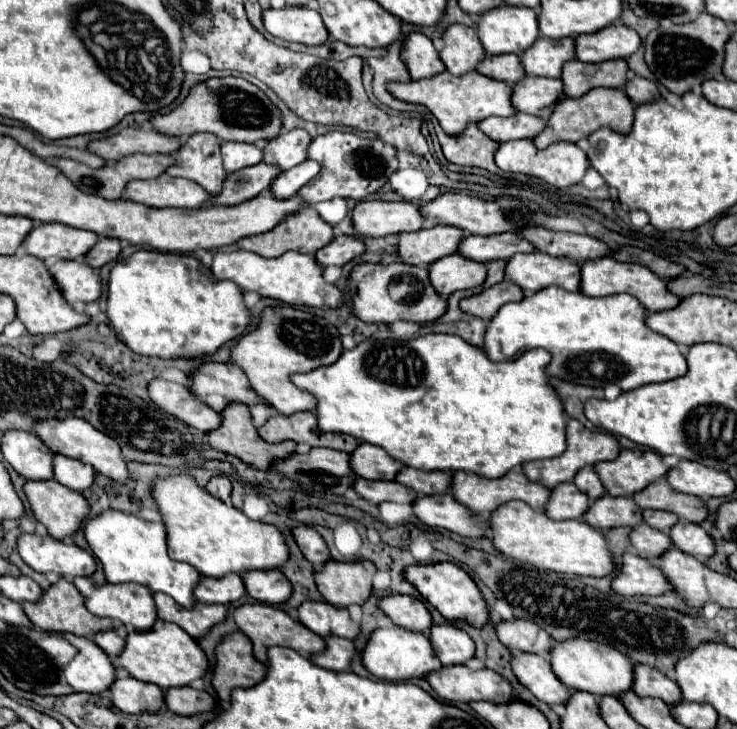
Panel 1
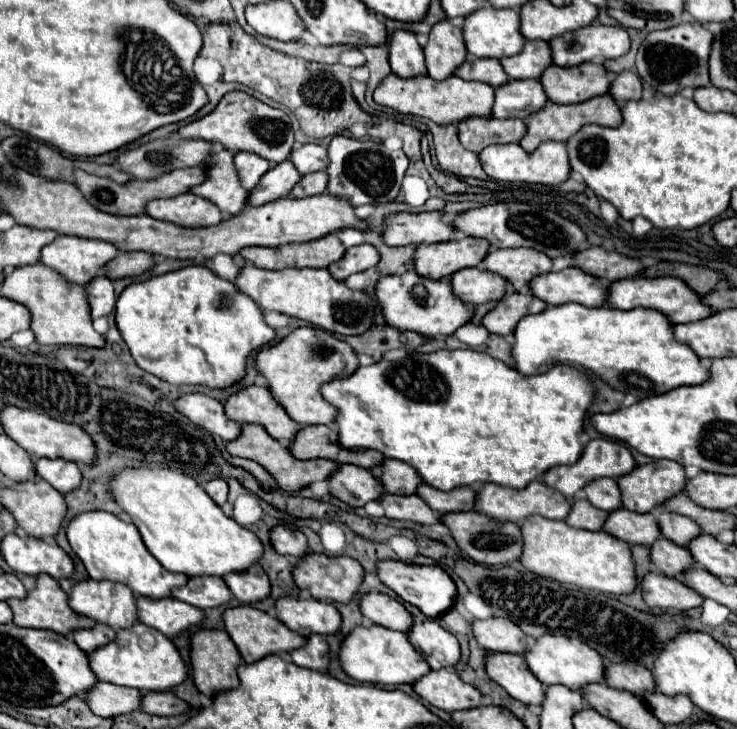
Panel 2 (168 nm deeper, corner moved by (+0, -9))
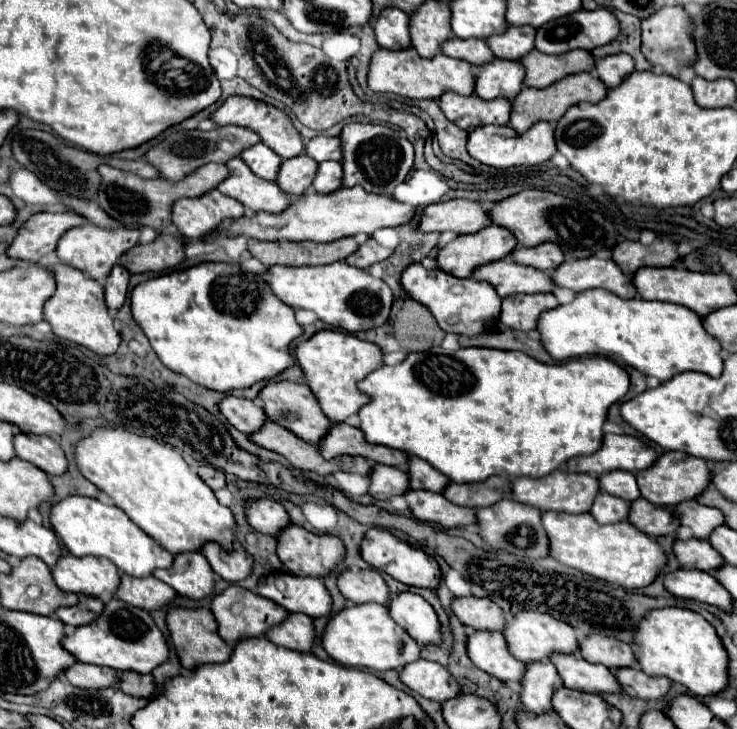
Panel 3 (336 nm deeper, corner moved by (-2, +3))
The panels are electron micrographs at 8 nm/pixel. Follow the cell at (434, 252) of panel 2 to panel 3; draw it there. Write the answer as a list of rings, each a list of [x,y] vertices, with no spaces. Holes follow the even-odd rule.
[[[497,224],[475,234],[461,234],[437,252],[437,266],[457,278],[469,278],[473,268],[505,258],[517,246],[515,236]]]

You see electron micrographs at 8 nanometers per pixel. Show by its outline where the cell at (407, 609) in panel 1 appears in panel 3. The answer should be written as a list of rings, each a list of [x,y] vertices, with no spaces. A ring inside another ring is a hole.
[[[349,570],[341,572],[337,586],[341,594],[353,604],[377,602],[387,606],[387,600],[391,600],[391,590],[377,570],[361,570],[357,574]]]

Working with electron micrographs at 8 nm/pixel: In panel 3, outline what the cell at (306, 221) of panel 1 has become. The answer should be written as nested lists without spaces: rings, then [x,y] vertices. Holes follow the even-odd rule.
[[[355,238],[335,240],[331,244],[315,244],[315,242],[261,242],[247,240],[249,252],[259,258],[265,266],[281,264],[281,266],[305,266],[305,264],[331,264],[337,260],[345,260],[359,246]]]

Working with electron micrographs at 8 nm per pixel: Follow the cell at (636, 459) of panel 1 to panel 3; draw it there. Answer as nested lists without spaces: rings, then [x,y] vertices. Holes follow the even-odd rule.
[[[663,452],[659,454],[659,458],[651,468],[637,474],[641,496],[655,506],[675,506],[683,500],[693,500],[697,494],[703,492],[709,480],[711,480],[711,474],[705,460],[687,456],[685,452]]]

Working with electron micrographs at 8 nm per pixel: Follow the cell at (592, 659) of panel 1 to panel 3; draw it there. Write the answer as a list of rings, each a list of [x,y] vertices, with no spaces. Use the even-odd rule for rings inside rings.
[[[533,610],[519,612],[505,626],[503,634],[505,634],[505,640],[507,640],[507,646],[509,646],[511,654],[525,664],[549,660],[551,654],[555,654],[555,652],[579,656],[579,638],[577,638],[575,628],[571,628],[571,624],[567,624],[567,622],[555,620],[549,614],[539,614],[539,612],[533,612]]]

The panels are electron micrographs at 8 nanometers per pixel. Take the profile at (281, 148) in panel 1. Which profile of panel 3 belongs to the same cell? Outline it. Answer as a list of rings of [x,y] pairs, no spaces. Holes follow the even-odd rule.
[[[315,136],[305,142],[307,156],[315,158],[317,162],[323,160],[341,160],[341,142],[339,138],[329,138],[329,136]]]

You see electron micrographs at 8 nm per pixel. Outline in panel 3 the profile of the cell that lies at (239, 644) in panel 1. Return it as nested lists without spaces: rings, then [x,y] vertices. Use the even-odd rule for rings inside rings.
[[[169,608],[167,626],[183,668],[195,670],[199,664],[217,664],[217,662],[227,662],[231,658],[233,648],[219,636],[217,620],[209,608],[197,608],[197,610]]]

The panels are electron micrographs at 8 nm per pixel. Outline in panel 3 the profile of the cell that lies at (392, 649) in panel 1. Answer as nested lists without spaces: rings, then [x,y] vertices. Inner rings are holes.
[[[369,602],[359,606],[349,606],[335,614],[323,634],[323,648],[325,652],[343,666],[353,668],[369,668],[377,672],[385,670],[401,670],[403,666],[421,658],[421,646],[395,624],[385,606]]]

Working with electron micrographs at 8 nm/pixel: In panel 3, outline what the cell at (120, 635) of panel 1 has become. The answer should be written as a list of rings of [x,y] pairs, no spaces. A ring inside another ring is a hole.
[[[81,596],[77,606],[59,608],[57,616],[69,628],[79,628],[79,626],[85,626],[85,624],[93,622],[101,612],[103,612],[103,602],[101,600],[91,598],[91,596]]]

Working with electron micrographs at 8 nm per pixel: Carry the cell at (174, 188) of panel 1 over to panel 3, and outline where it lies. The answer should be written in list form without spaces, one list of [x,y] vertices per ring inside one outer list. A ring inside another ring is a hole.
[[[211,190],[203,196],[183,198],[171,206],[171,222],[189,240],[201,240],[213,232],[223,218],[239,218],[247,210],[241,202]]]

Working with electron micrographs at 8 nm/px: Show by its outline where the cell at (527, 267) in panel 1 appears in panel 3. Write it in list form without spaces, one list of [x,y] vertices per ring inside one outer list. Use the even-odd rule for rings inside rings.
[[[581,258],[573,262],[563,262],[561,268],[551,276],[557,286],[569,288],[573,292],[583,292],[589,288],[603,288],[619,298],[633,298],[637,292],[629,280],[617,268],[613,260],[599,260],[599,258]]]

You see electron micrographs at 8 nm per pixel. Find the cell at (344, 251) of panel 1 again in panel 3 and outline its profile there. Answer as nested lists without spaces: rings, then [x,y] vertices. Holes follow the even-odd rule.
[[[367,238],[359,248],[357,248],[357,252],[353,252],[345,262],[349,264],[349,266],[355,266],[355,268],[369,268],[373,262],[381,262],[381,260],[385,260],[385,258],[389,258],[391,256],[391,248],[385,248],[385,246],[381,246],[379,242],[375,242],[373,238]]]

